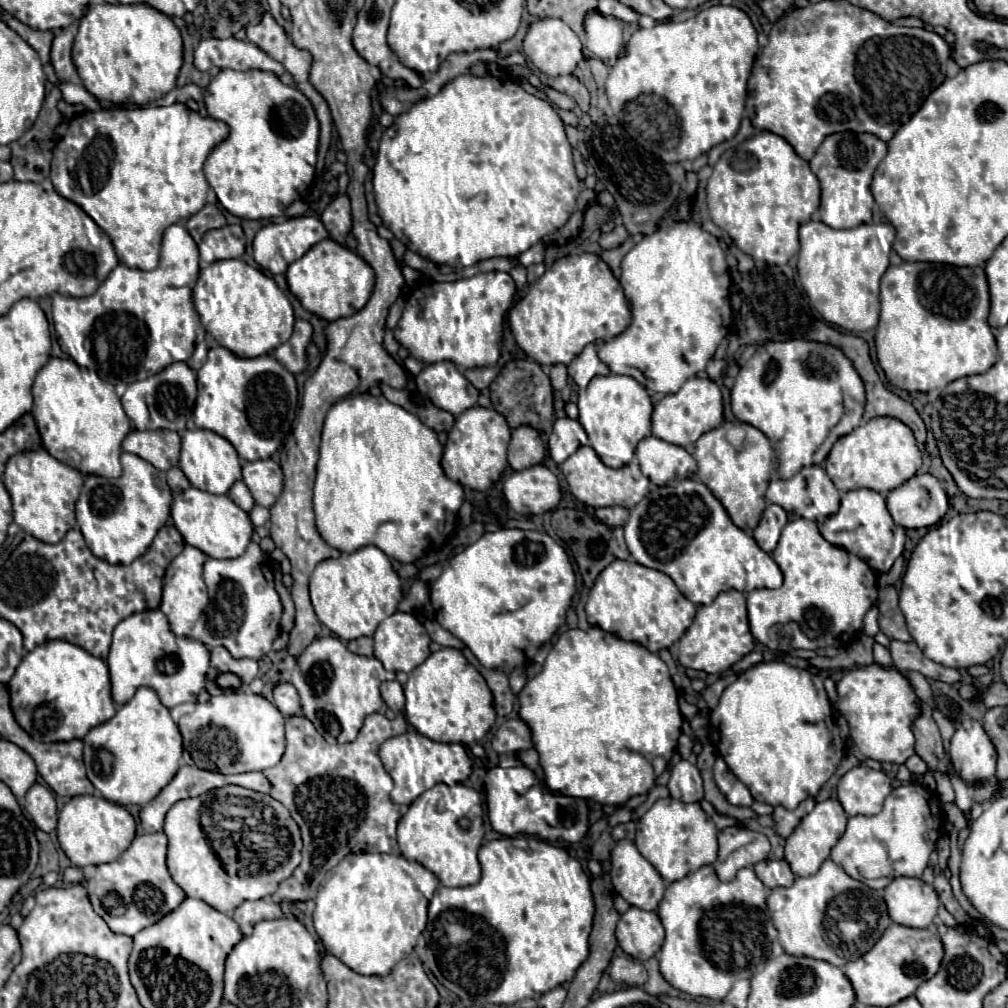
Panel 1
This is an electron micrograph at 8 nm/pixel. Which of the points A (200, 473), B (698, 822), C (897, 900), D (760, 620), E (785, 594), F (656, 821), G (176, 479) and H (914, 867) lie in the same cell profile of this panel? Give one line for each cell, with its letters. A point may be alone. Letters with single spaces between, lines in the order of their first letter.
A
B F
C
D E
G
H

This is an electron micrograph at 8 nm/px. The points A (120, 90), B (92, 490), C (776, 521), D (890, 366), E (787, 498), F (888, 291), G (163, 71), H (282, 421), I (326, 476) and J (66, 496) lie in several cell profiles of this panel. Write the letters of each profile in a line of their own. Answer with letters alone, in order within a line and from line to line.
A G
B
C
D F
E
H
I
J

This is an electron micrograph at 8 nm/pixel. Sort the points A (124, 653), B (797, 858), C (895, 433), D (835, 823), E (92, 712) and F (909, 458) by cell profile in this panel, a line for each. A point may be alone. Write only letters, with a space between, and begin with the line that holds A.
A
B D
C F
E

